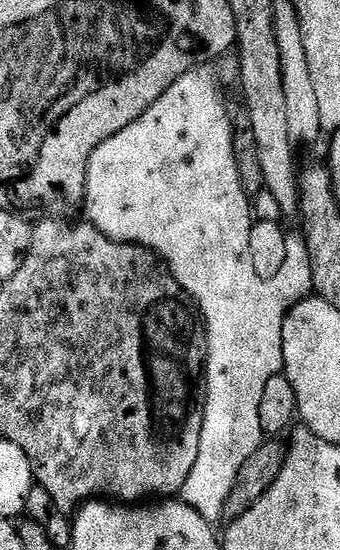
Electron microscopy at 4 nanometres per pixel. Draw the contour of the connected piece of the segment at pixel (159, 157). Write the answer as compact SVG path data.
M200 66L192 72L186 72L137 122L125 126L121 134L113 134L93 154L87 163L87 194L85 197L85 209L89 215L90 223L100 228L111 240L120 240L126 244L140 244L150 252L156 252L159 259L167 265L167 269L177 278L177 282L191 297L198 315L201 317L207 330L207 366L205 369L205 403L203 406L203 429L201 430L201 446L197 450L197 462L193 462L193 470L189 470L189 478L185 478L185 486L181 493L182 503L189 505L201 518L212 522L223 520L225 502L229 502L229 494L233 494L233 486L237 482L237 474L241 474L241 466L253 455L253 450L262 446L265 439L261 430L261 394L265 391L265 382L269 378L280 375L283 372L283 320L287 317L289 309L300 300L306 299L313 290L312 264L309 262L307 243L303 240L302 233L288 233L285 250L286 256L280 273L275 274L273 280L263 280L253 270L253 262L249 258L249 234L253 223L253 204L246 190L241 186L241 178L237 174L237 162L235 161L235 137L231 132L231 120L227 117L227 100L223 97L223 88L219 80L210 72L210 67Z

